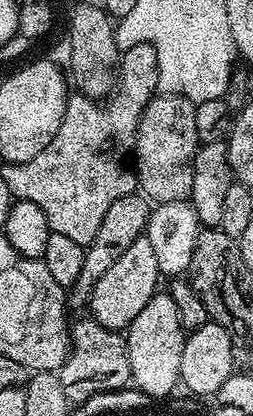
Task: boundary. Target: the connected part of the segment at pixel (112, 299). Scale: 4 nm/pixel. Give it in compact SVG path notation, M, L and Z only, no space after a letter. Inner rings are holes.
M143 234L136 236L116 256L119 257L96 278L91 288L90 315L106 328L123 330L139 312L141 305L156 291L155 283L161 280L161 273L153 249Z

